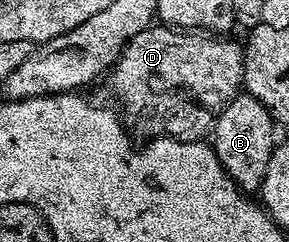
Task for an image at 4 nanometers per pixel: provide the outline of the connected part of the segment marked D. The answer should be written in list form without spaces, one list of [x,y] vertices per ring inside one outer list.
[[[163,23],[134,35],[107,74],[123,120],[136,125],[145,121],[174,141],[204,141],[212,132],[216,114],[244,84],[244,45],[232,39],[207,31],[181,31]]]

